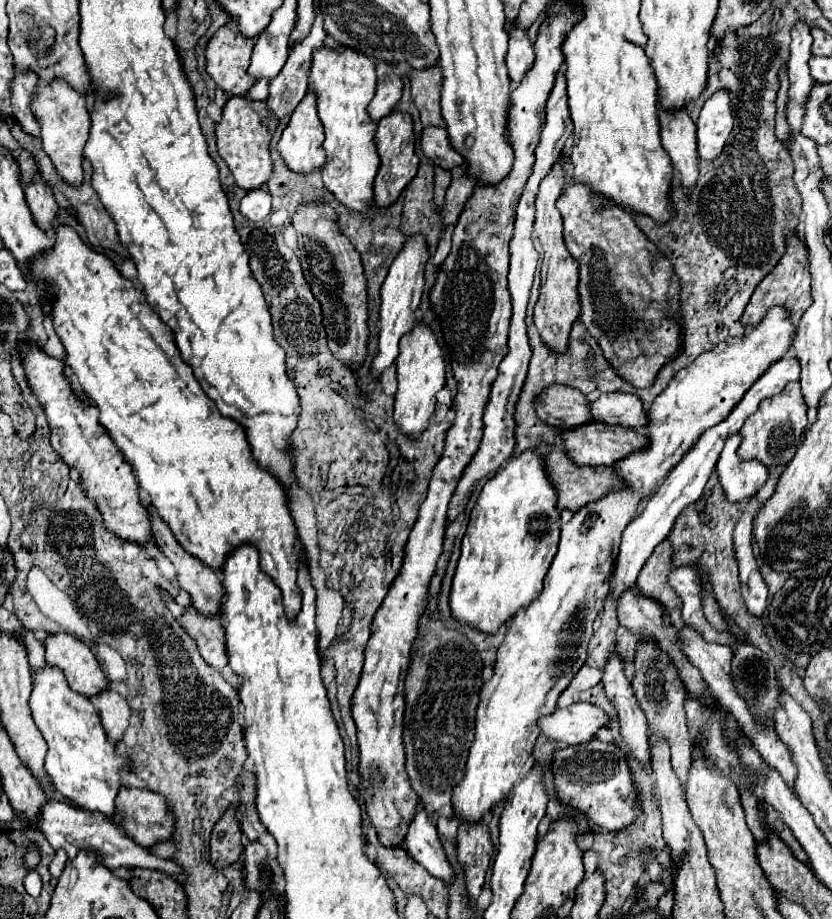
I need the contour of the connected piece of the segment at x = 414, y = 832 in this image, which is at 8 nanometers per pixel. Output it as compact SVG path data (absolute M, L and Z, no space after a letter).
M424 809L418 811L412 819L412 825L404 839L404 849L414 861L426 867L428 873L432 873L436 879L442 879L444 885L450 885L456 879L456 871L448 863L444 847L438 839L436 823L430 821Z

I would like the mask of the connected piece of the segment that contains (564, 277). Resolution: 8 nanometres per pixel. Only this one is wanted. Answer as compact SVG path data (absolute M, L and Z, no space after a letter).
M566 155L560 157L560 161L552 167L548 177L540 183L540 191L536 197L536 223L534 223L534 235L542 243L544 259L542 259L542 287L540 287L540 299L534 309L534 323L548 347L552 347L556 353L566 351L568 335L572 323L578 319L580 313L580 301L578 301L578 265L576 259L568 253L564 239L562 239L562 217L556 209L556 199L562 195L566 187L566 171L564 171Z

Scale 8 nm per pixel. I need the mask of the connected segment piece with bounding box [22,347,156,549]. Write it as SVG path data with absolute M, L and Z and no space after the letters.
M22 347L24 369L30 381L32 391L38 395L52 429L50 441L56 453L70 465L80 471L80 481L88 497L96 503L98 511L104 517L106 527L128 541L136 541L146 549L154 549L152 541L148 509L144 509L138 497L136 477L132 475L132 467L124 461L122 453L116 449L116 443L108 435L108 431L98 421L98 409L86 403L86 395L76 395L68 381L64 381L64 363L62 359L54 359L36 347Z

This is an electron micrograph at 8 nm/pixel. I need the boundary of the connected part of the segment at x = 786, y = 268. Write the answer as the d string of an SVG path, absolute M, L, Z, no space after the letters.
M788 233L786 235L786 253L782 255L782 261L762 279L762 283L756 287L744 315L742 315L742 323L744 325L758 325L758 321L764 319L764 315L768 313L768 309L772 309L774 305L784 305L788 311L806 311L812 303L810 297L810 271L808 271L808 251L804 245L804 239L798 237L796 233Z

